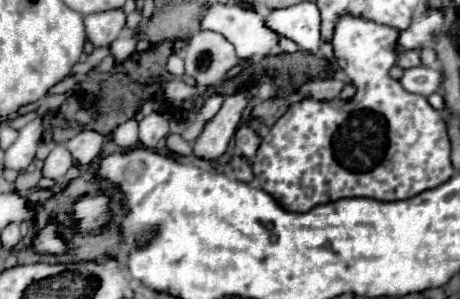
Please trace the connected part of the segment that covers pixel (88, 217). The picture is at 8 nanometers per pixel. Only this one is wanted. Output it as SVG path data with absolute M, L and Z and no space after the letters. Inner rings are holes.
M84 195L72 203L72 217L78 219L78 229L92 233L110 221L106 195Z

